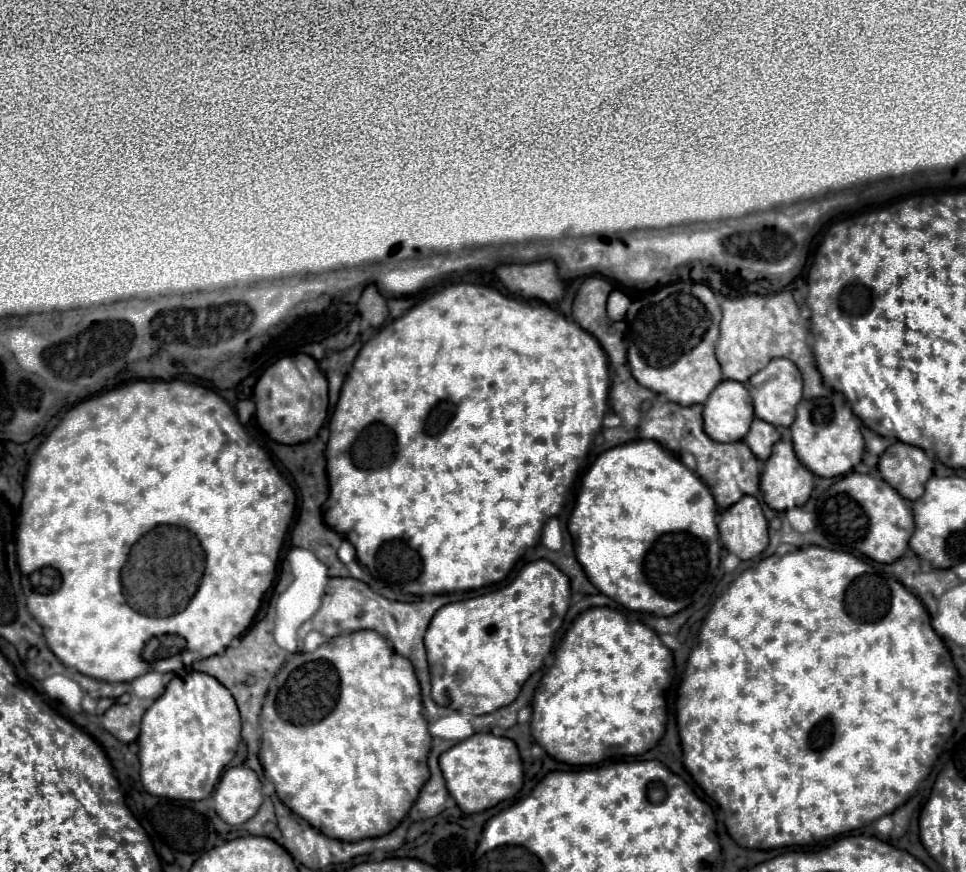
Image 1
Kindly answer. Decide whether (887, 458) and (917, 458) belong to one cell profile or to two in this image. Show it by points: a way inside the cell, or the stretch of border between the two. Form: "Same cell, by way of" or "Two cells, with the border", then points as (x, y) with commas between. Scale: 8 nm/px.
Same cell, by way of (900, 449)

